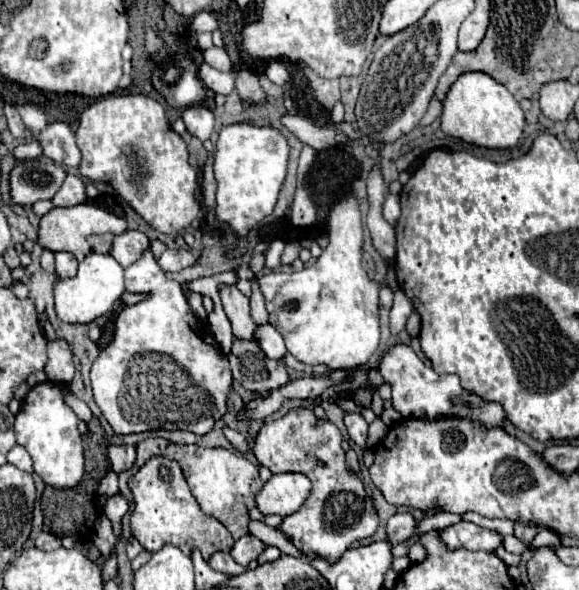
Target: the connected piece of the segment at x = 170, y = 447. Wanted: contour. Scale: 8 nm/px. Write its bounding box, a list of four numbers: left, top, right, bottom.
[118,438,263,538]

